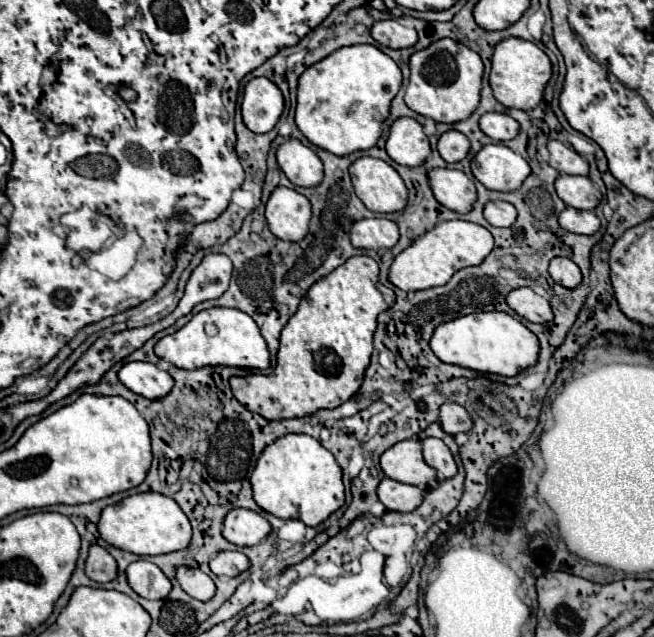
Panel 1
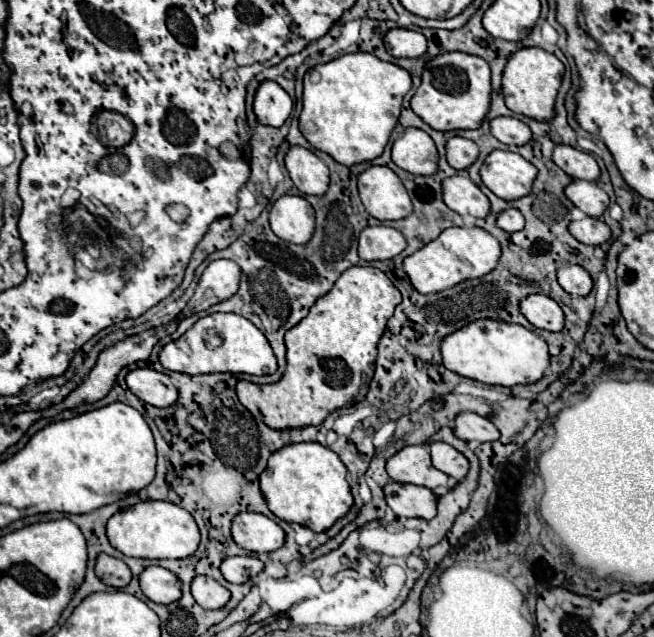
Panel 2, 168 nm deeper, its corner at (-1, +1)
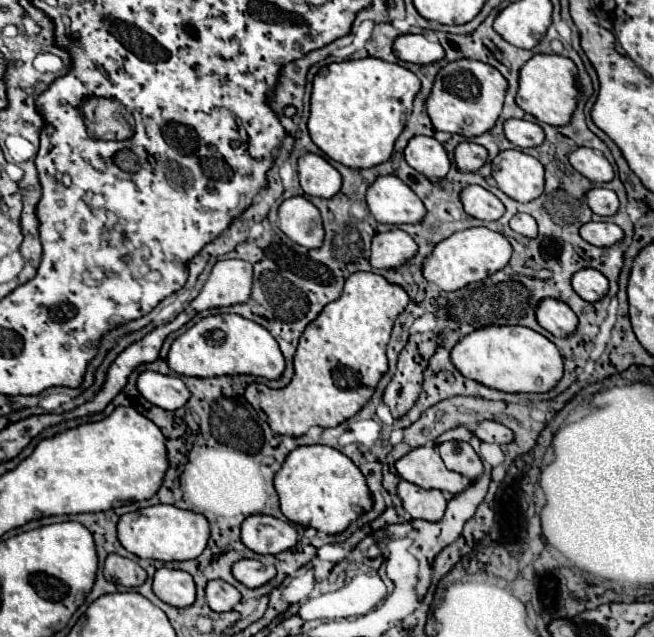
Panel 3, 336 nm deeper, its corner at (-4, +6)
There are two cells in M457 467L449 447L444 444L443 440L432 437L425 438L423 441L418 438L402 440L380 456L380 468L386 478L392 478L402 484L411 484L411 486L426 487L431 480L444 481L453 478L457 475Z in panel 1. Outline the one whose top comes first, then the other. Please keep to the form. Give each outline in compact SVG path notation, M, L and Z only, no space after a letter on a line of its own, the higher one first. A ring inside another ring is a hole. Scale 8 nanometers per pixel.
M425 438L422 441L423 459L428 466L435 468L440 481L457 475L457 463L449 447L438 438Z
M418 438L402 440L383 452L380 456L380 468L386 478L392 478L402 484L411 484L411 486L426 487L428 482L438 479L438 472L435 471L435 468L428 466L423 459L422 440Z

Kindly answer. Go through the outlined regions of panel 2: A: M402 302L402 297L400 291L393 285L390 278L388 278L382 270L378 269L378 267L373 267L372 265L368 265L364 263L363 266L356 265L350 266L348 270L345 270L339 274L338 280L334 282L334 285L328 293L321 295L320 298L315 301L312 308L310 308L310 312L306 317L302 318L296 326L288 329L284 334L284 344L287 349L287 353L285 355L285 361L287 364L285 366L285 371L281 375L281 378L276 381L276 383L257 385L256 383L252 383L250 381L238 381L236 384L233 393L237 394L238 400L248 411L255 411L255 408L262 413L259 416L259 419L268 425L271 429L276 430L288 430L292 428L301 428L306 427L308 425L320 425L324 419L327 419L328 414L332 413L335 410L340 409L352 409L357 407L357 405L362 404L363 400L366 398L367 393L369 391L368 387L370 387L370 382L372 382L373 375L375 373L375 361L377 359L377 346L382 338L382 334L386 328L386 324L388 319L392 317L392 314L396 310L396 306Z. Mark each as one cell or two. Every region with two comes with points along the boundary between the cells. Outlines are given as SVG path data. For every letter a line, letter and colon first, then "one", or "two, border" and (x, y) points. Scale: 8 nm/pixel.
A: one

